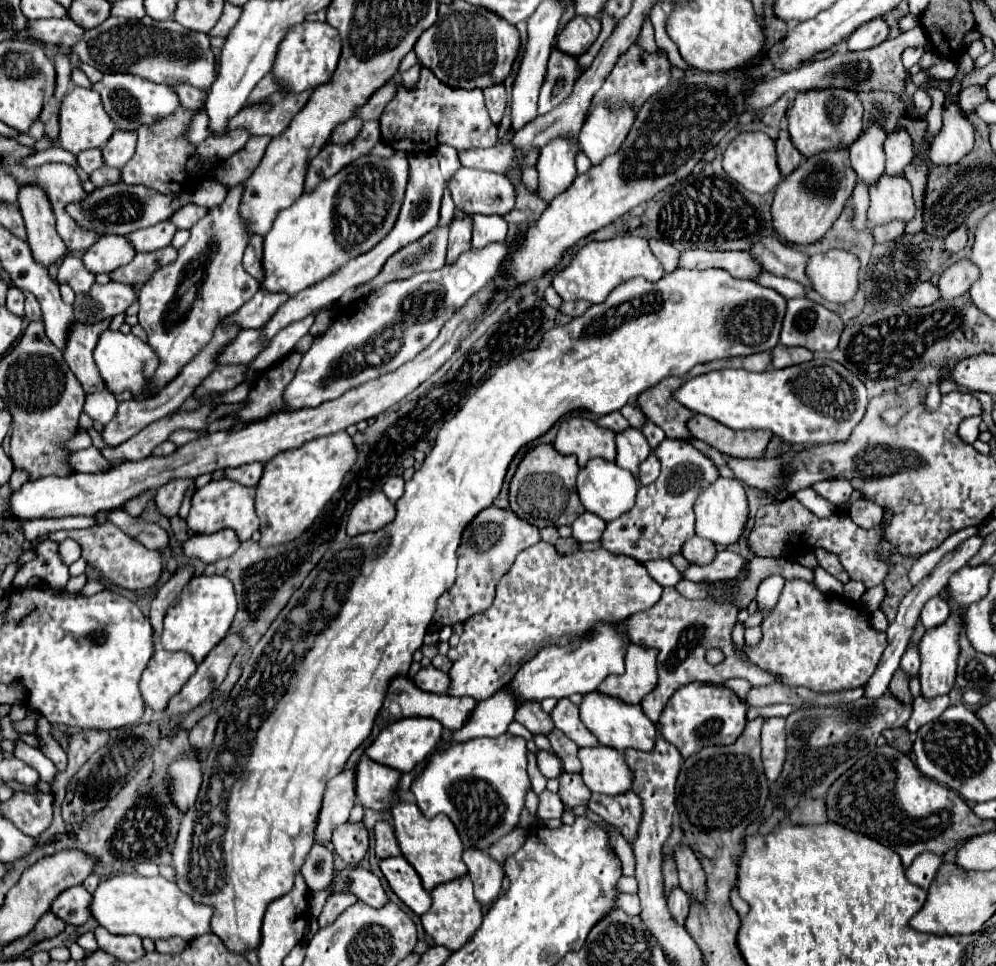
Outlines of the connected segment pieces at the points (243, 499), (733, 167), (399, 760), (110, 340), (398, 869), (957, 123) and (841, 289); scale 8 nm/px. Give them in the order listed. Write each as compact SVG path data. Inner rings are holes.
M228 478L212 480L206 486L202 486L200 490L196 490L186 522L198 534L214 534L222 528L232 528L238 532L240 540L246 542L258 530L258 516L254 512L254 498L256 498L256 488L242 486L240 482L234 482Z
M742 132L738 134L724 152L724 170L728 176L732 176L738 184L742 184L746 190L756 194L766 194L776 190L776 186L782 182L780 168L776 162L776 146L774 140L762 132Z
M400 718L392 724L388 724L378 734L378 738L366 748L366 754L378 764L396 768L400 772L408 772L436 748L436 744L442 736L442 730L444 730L442 724L432 718Z
M110 330L102 332L98 346L94 350L94 360L96 360L96 366L100 370L100 376L106 388L116 396L128 390L132 398L140 398L150 392L150 380L156 368L160 366L160 360L150 344L142 342L134 334L122 334L122 332L110 332Z
M402 856L380 860L380 870L382 870L384 878L388 880L390 888L394 890L394 894L414 914L422 916L424 912L428 912L428 908L432 904L432 898L422 888L422 882L420 882L420 876L416 874L416 870Z
M946 104L942 110L944 126L930 144L928 158L936 166L960 162L974 146L974 124L958 104Z
M846 250L814 254L808 262L808 276L812 278L814 290L836 304L846 304L856 296L860 286L858 270L860 260Z

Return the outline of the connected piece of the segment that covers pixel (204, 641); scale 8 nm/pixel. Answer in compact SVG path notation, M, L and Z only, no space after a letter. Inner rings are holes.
M194 576L164 618L162 646L170 652L188 652L200 664L206 654L226 636L236 614L236 594L232 582L224 576Z

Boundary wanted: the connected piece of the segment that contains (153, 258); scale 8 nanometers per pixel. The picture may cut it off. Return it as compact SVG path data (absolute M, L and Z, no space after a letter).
M174 246L156 250L156 252L140 252L134 260L122 268L116 268L110 278L122 284L146 284L148 278L162 266L172 264L178 258L178 250Z

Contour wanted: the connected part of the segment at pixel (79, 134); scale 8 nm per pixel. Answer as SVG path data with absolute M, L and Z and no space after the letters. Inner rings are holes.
M76 86L72 92L68 92L62 100L60 108L60 136L58 142L64 150L72 154L80 154L88 148L100 148L116 130L116 124L112 124L110 116L104 112L100 104L100 96L90 88Z

